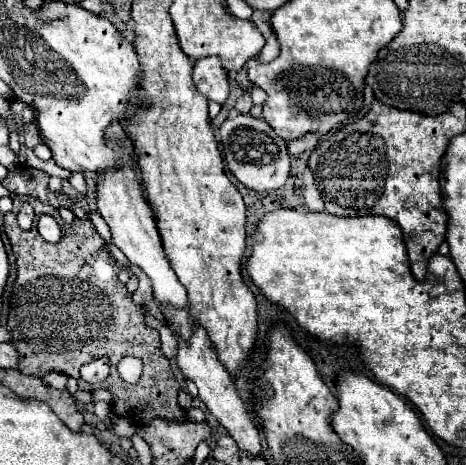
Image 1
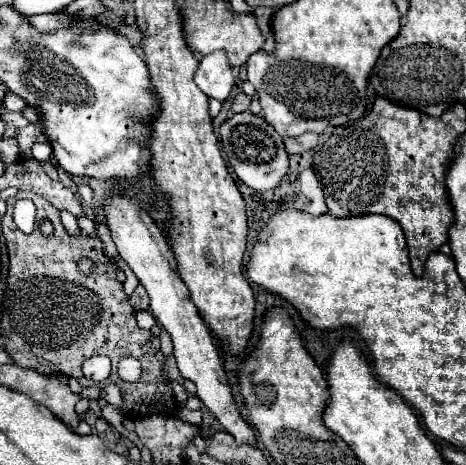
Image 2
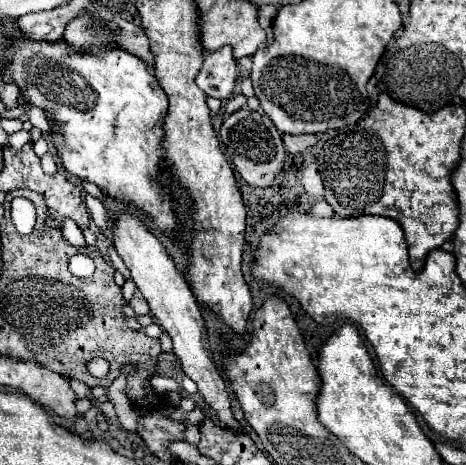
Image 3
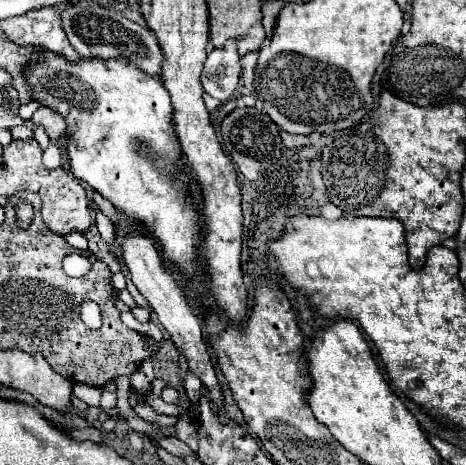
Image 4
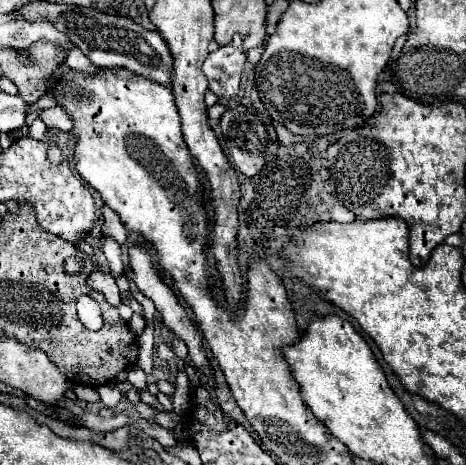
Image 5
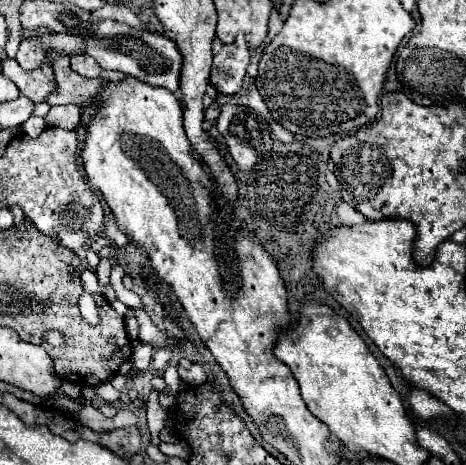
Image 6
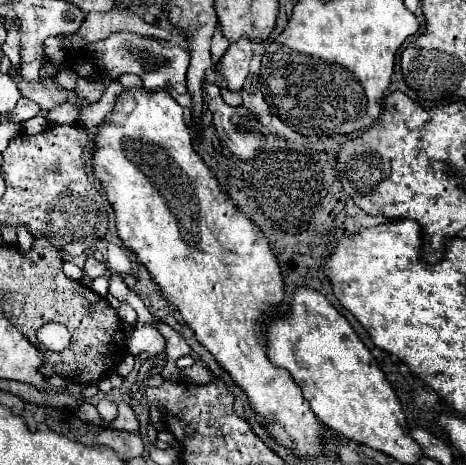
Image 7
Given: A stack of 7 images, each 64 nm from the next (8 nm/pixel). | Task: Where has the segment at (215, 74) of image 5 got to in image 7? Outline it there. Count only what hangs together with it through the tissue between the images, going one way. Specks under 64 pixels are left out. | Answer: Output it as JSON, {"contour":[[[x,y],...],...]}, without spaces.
{"contour":[[[240,38],[238,42],[226,48],[216,70],[222,76],[222,80],[228,84],[230,92],[242,90],[242,84],[248,76],[250,60],[252,60],[252,42],[248,38]]]}

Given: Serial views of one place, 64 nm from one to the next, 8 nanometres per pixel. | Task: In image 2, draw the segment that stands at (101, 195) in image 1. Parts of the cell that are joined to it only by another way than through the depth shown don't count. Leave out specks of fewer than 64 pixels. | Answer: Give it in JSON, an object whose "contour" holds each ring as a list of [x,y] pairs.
{"contour":[[[110,194],[102,204],[102,208],[106,214],[106,224],[110,226],[112,232],[112,240],[118,248],[118,254],[134,270],[140,284],[144,284],[150,296],[150,310],[154,318],[172,336],[174,358],[180,374],[198,386],[198,398],[218,418],[218,422],[236,438],[236,444],[256,446],[254,428],[238,412],[232,388],[228,386],[228,378],[222,368],[222,360],[218,356],[218,348],[214,346],[214,338],[204,320],[200,318],[196,306],[192,304],[186,284],[176,274],[176,262],[172,258],[172,250],[162,232],[158,230],[156,222],[150,218],[150,214],[138,200],[128,196]]]}

